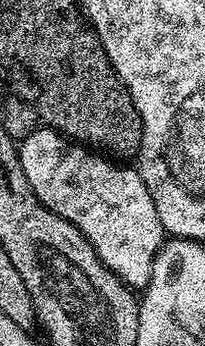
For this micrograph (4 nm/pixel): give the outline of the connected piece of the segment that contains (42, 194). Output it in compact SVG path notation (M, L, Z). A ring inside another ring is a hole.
M48 127L32 129L20 138L17 154L21 160L23 175L27 175L27 183L31 183L31 191L35 191L39 203L79 227L101 262L120 281L124 281L134 291L144 290L151 279L152 264L155 263L155 257L167 234L159 223L159 215L155 215L155 203L151 203L151 195L136 168L124 169L121 166L124 164L76 141L70 141L56 129Z

